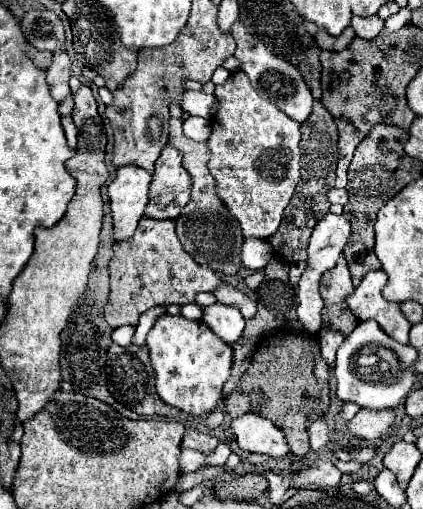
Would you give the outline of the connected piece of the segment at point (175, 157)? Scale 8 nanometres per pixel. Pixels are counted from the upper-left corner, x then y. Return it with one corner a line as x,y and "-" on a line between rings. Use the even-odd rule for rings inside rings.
166,143
162,149
162,155
156,161
154,179
150,185
150,203
146,205
146,215
156,217
156,219
176,219
182,207
190,201
190,189
192,189
192,179
188,171
182,167
182,153
174,145
-
164,189
174,189
178,191
178,195
172,203
160,209
158,195

